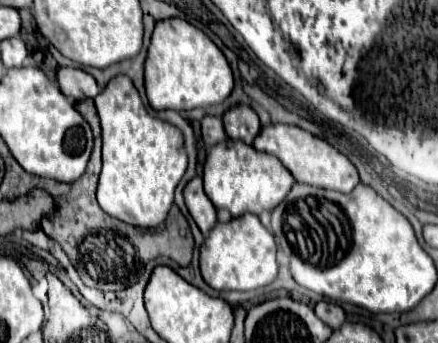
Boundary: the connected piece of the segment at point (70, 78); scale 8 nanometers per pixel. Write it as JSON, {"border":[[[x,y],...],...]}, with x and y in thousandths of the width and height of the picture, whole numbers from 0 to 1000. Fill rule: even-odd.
{"border":[[[132,198],[128,233],[132,233],[142,274],[164,292],[215,286],[228,268],[219,251],[219,233],[178,198]]]}

